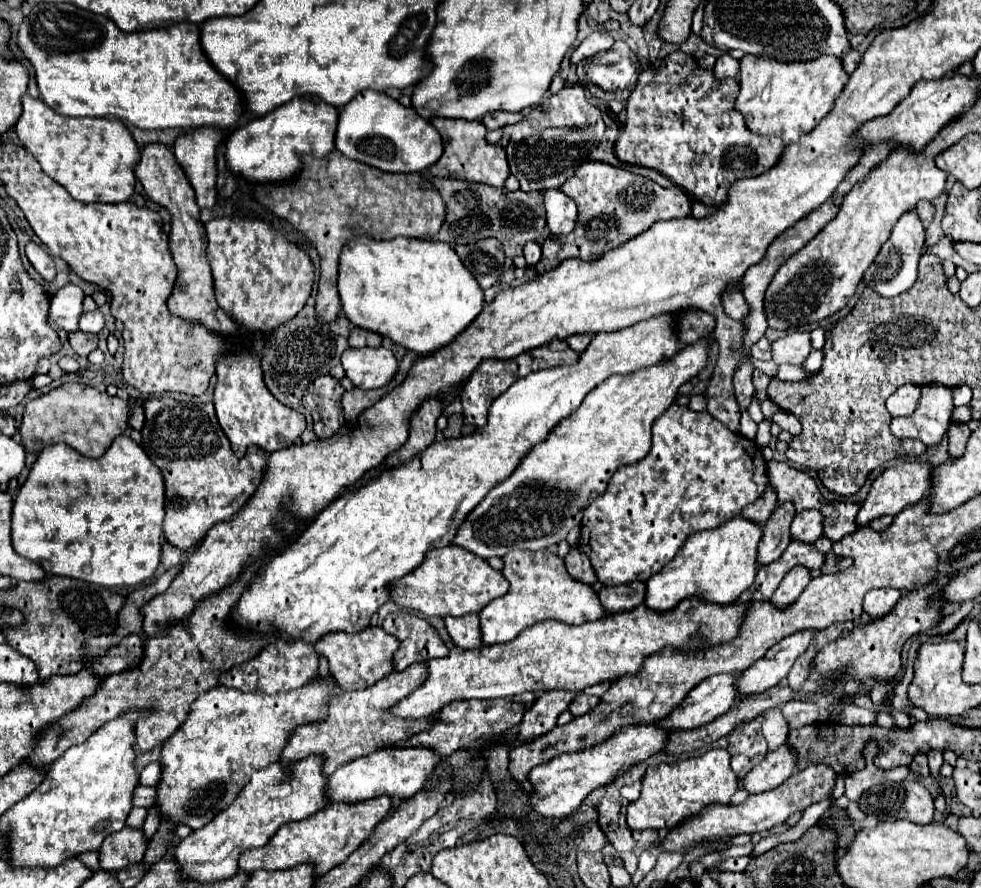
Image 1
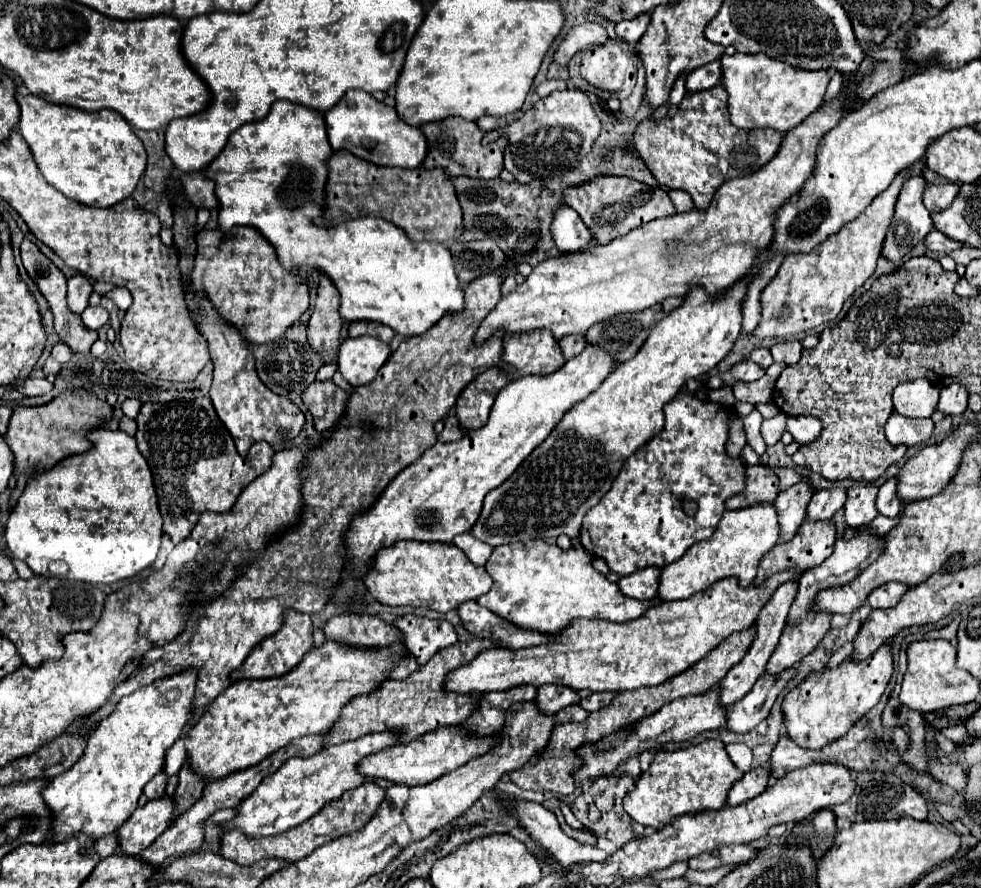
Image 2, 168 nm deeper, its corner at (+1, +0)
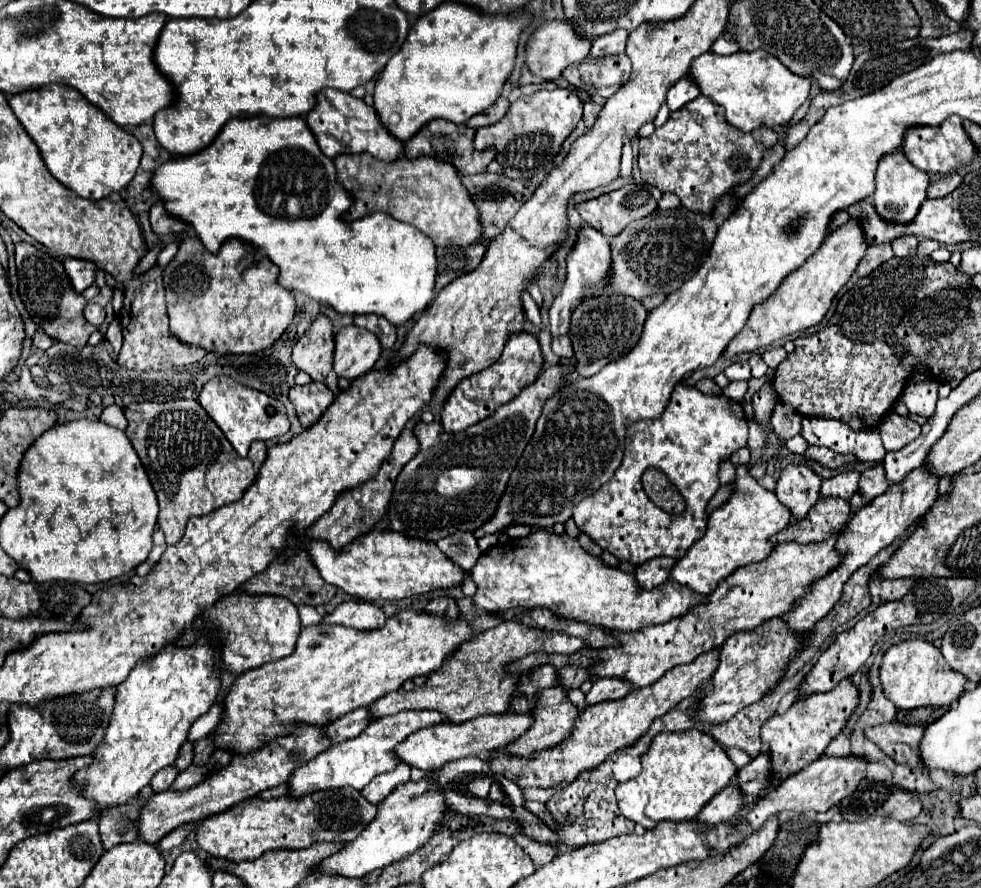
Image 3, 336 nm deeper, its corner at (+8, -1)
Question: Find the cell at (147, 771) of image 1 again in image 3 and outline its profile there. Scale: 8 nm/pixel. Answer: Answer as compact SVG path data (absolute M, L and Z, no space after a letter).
M211 706L211 710L207 714L203 714L199 720L195 720L195 724L191 726L189 734L187 734L187 742L197 742L199 738L205 738L211 728L215 728L215 724L219 722L221 716L221 706Z

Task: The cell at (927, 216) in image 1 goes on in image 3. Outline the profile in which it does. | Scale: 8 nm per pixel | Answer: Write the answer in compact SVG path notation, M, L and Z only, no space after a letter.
M951 174L951 176L943 176L939 180L935 180L929 188L927 188L927 198L935 200L935 198L945 198L949 196L959 184L961 184L961 176L959 174Z

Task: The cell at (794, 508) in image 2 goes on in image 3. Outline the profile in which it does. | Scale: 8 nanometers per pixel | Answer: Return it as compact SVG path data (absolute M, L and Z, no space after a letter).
M787 466L777 480L775 494L779 502L789 508L795 520L803 520L809 508L819 500L821 478L807 466Z

